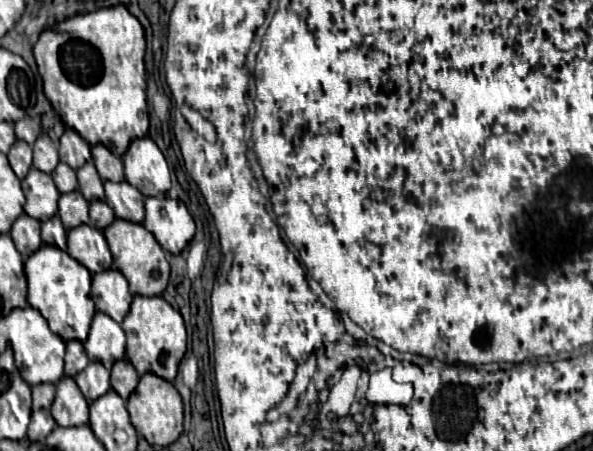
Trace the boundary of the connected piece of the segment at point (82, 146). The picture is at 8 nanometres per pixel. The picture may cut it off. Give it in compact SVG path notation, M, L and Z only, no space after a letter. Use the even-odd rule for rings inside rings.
M65 130L61 136L61 148L59 148L59 160L69 164L73 170L81 168L87 160L91 160L89 144L75 132L75 130Z

